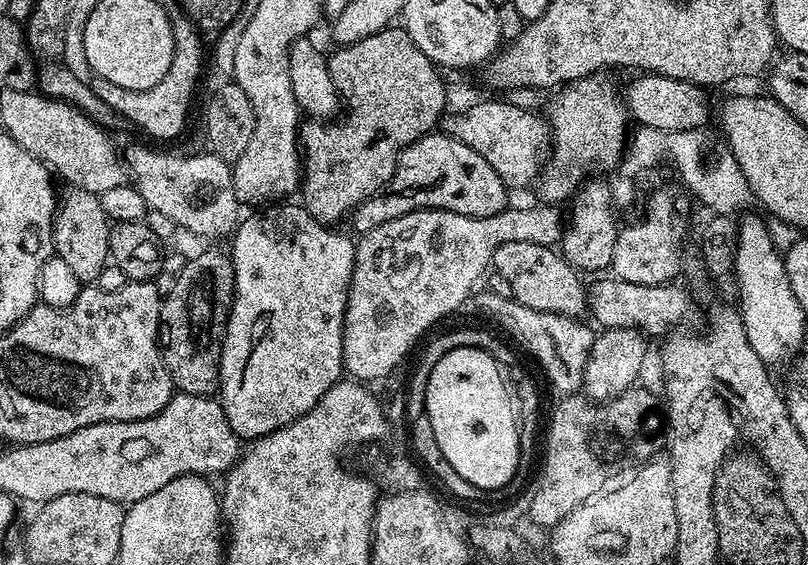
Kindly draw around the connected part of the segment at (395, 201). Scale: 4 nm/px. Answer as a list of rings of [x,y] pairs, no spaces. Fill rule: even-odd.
[[[433,130],[402,150],[388,187],[352,212],[351,231],[363,234],[382,226],[382,222],[419,212],[421,208],[441,208],[443,212],[466,214],[470,218],[490,218],[509,207],[508,195],[508,185],[502,182],[494,166],[490,166],[478,150],[466,146],[455,136]]]

